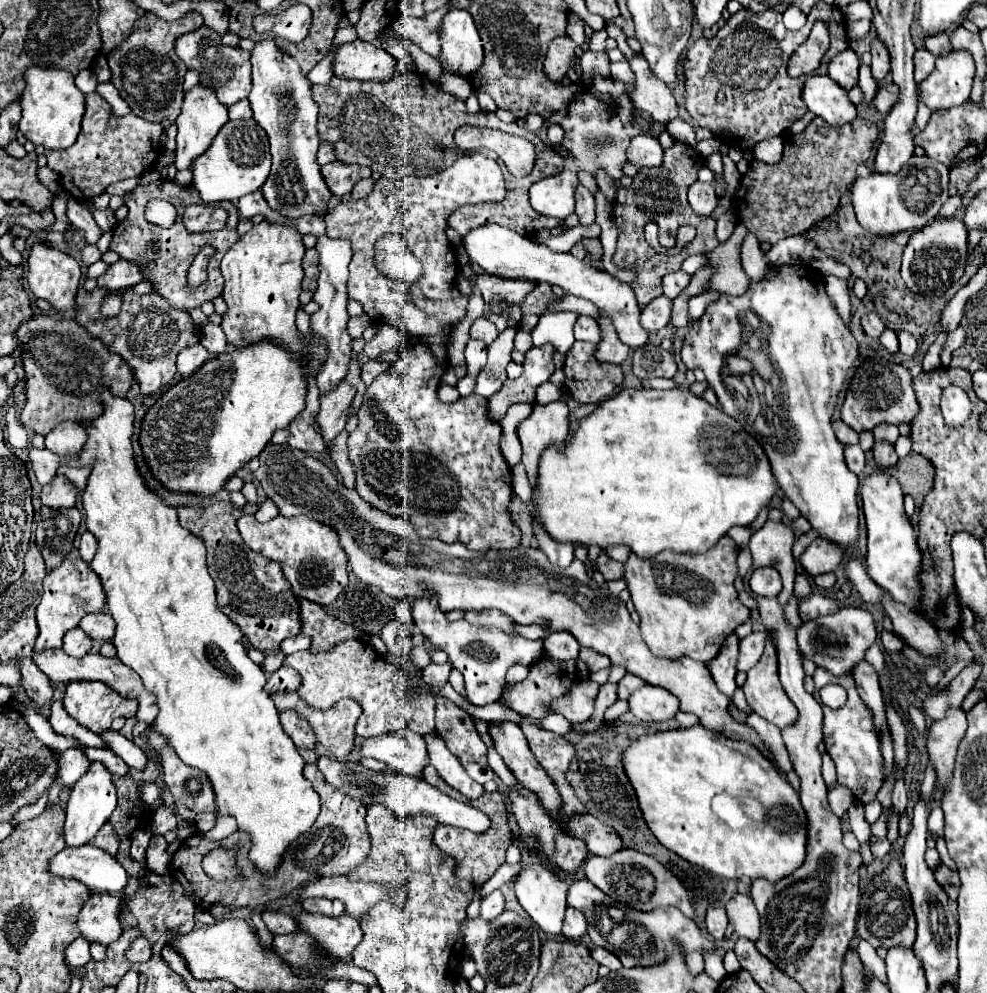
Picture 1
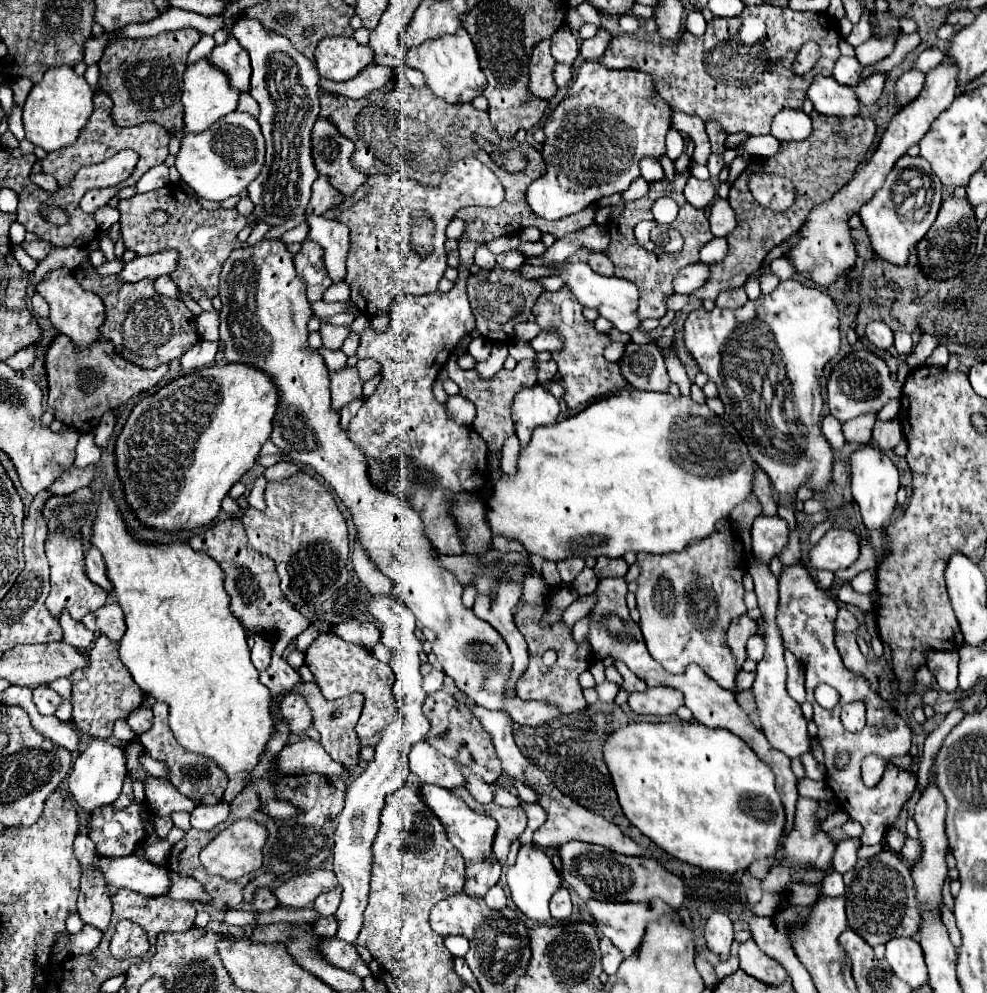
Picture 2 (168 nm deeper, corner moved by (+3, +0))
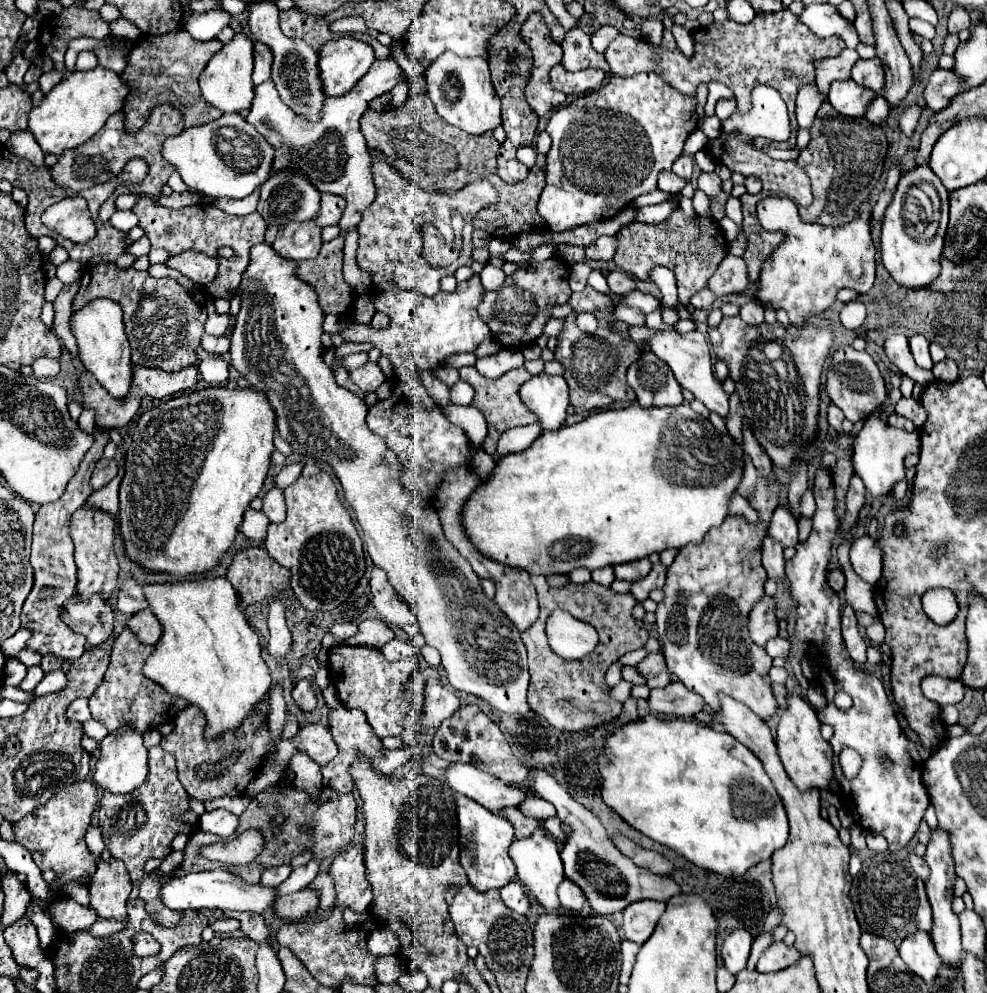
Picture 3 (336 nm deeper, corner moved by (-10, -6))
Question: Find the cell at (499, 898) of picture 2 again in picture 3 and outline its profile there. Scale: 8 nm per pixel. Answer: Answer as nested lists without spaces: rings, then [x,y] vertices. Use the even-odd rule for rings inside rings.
[[[518,880],[506,884],[506,886],[500,890],[500,896],[502,896],[502,902],[504,902],[510,910],[514,910],[514,912],[518,912],[518,914],[526,914],[528,908],[530,908],[528,894],[524,892],[524,886],[522,886]]]

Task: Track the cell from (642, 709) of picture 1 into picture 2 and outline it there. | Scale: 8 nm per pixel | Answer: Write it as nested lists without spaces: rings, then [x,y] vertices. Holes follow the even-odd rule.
[[[669,686],[647,688],[645,692],[635,692],[629,696],[629,706],[637,714],[655,714],[669,716],[683,704],[683,694]]]

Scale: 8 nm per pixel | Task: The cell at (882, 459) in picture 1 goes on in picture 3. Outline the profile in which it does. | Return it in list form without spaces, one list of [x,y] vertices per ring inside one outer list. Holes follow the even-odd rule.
[[[890,414],[888,424],[894,426],[894,428],[900,428],[900,430],[906,430],[906,432],[914,432],[916,430],[916,426],[914,426],[912,420],[908,420],[904,416],[898,416],[898,414]]]

